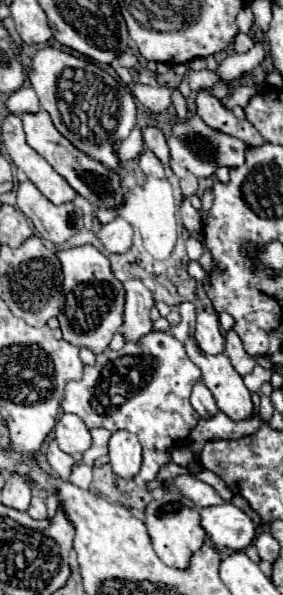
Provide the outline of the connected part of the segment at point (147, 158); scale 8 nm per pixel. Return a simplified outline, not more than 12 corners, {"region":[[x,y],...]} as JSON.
{"region":[[144,148],[138,164],[146,176],[162,178],[162,162],[152,150]]}

